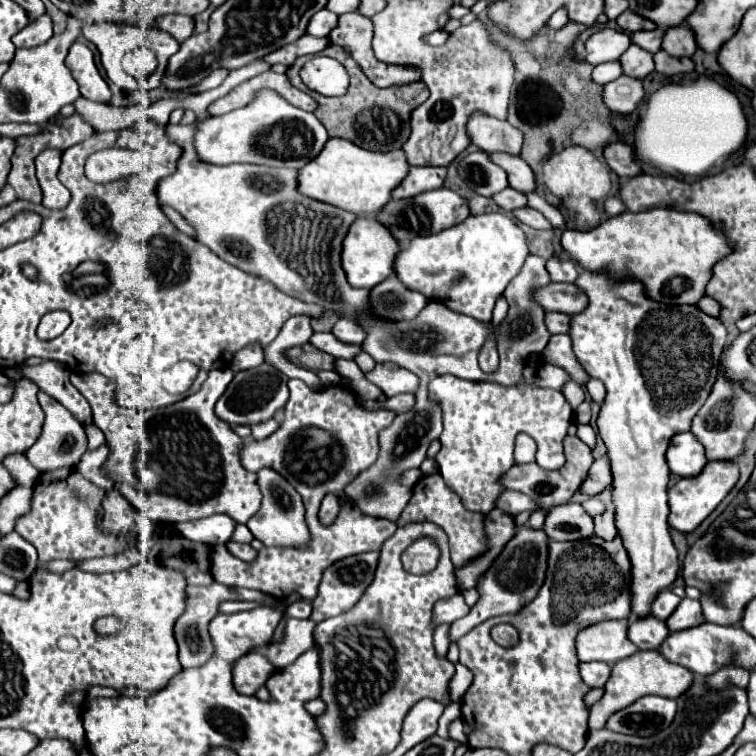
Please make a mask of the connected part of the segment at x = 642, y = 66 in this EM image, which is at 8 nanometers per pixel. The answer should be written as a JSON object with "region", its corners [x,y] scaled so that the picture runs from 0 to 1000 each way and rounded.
{"region":[[[840,57],[821,73],[821,86],[827,99],[837,99],[843,104],[853,104],[866,91],[864,73]]]}

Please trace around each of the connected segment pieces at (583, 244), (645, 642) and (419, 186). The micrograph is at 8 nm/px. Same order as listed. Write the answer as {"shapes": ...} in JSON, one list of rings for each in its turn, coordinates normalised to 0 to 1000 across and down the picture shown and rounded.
{"shapes":[[[[861,276],[853,282],[827,279],[816,287],[806,287],[782,306],[747,303],[742,324],[771,356],[803,356],[808,366],[837,366],[853,377],[861,396],[885,403],[925,401],[925,396],[933,393],[943,351],[972,327],[940,290],[893,276]]],[[[853,816],[853,819],[835,819],[832,827],[832,845],[845,858],[872,858],[874,851],[885,843],[885,829],[880,821],[869,816]]],[[[544,221],[530,247],[520,253],[520,263],[544,263],[554,255],[581,250],[586,245],[589,231],[591,221]]]]}

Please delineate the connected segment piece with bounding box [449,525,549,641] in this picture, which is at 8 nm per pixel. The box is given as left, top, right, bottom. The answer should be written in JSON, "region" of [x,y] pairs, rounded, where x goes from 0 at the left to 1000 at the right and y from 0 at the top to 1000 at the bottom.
{"region":[[[687,697],[684,708],[679,710],[679,718],[668,724],[668,729],[657,737],[657,745],[636,763],[636,771],[631,774],[631,782],[636,792],[631,795],[623,808],[597,824],[597,848],[607,848],[615,837],[620,837],[626,829],[634,824],[657,816],[657,813],[671,813],[671,811],[684,811],[689,808],[697,798],[702,798],[718,769],[721,769],[721,755],[724,755],[724,739],[726,739],[726,710],[718,700],[702,700],[702,697]]]}

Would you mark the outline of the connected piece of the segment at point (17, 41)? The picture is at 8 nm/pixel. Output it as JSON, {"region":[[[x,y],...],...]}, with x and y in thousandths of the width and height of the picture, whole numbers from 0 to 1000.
{"region":[[[57,17],[54,22],[41,28],[33,38],[28,38],[22,46],[17,46],[15,53],[22,65],[28,65],[28,62],[49,62],[60,57],[67,46],[70,46],[67,25],[62,17]]]}

